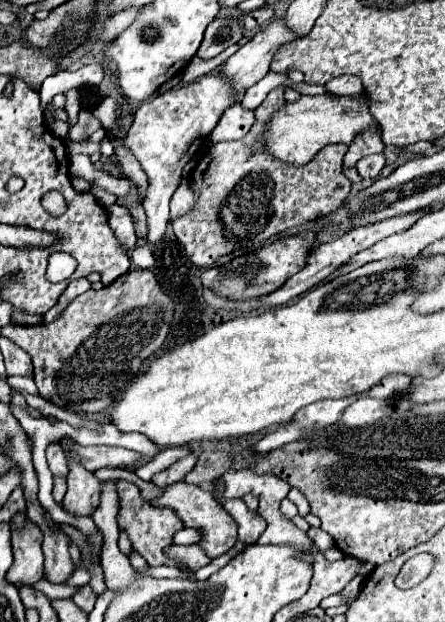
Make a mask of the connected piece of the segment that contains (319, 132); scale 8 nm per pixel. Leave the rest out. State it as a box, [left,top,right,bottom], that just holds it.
[264,95,380,165]

